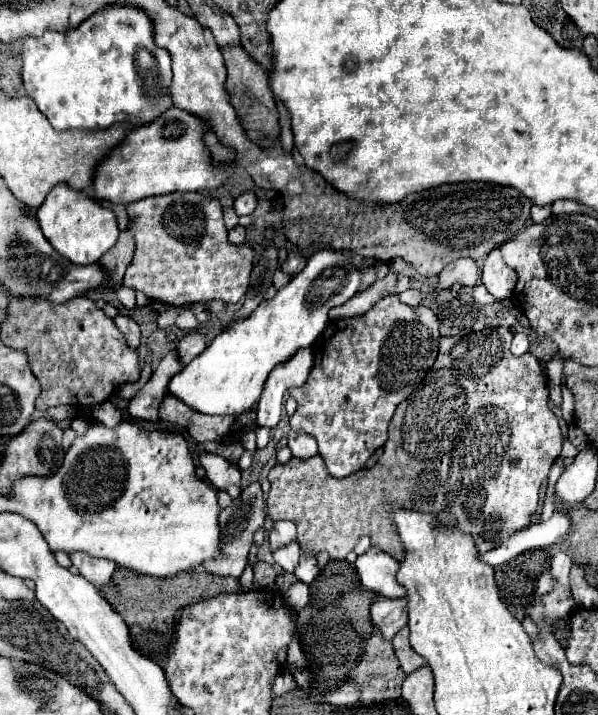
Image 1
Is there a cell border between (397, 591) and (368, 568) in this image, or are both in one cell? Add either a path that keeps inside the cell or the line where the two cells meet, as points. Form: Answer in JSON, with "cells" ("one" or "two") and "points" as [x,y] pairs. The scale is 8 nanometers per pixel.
{"cells":"one","points":[[382,582]]}

